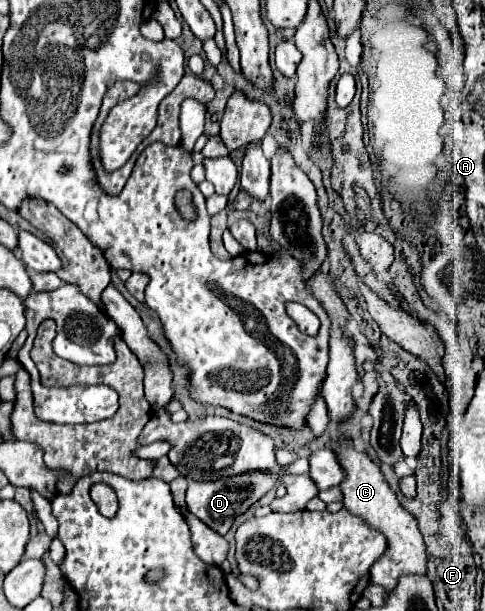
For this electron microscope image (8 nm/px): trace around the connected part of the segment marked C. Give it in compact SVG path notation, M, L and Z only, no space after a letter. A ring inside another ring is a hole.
M340 441L338 445L340 445L338 461L342 463L342 467L346 471L344 485L340 485L340 489L344 493L344 507L348 507L352 513L358 513L360 517L364 517L364 521L368 521L368 525L372 525L374 529L380 529L388 539L388 551L384 553L384 557L380 557L372 565L372 581L382 585L390 593L398 585L398 577L426 575L428 555L426 555L424 537L418 529L416 517L400 505L398 497L394 495L394 491L386 483L384 475L380 473L380 467L368 455L356 451L352 447L352 441Z

